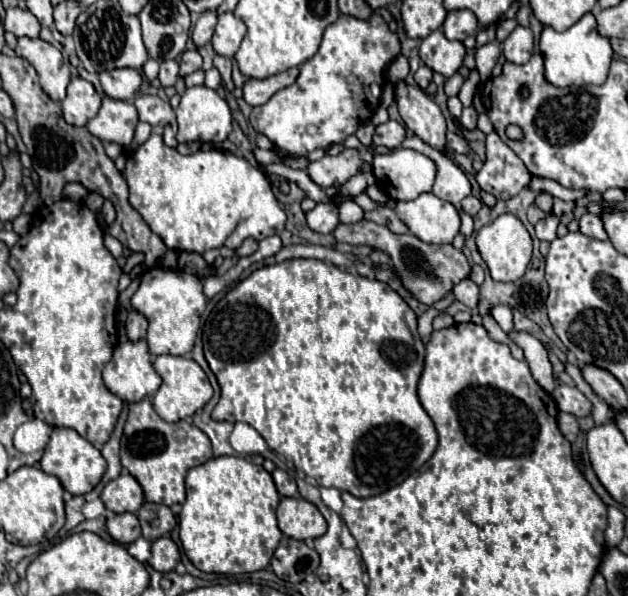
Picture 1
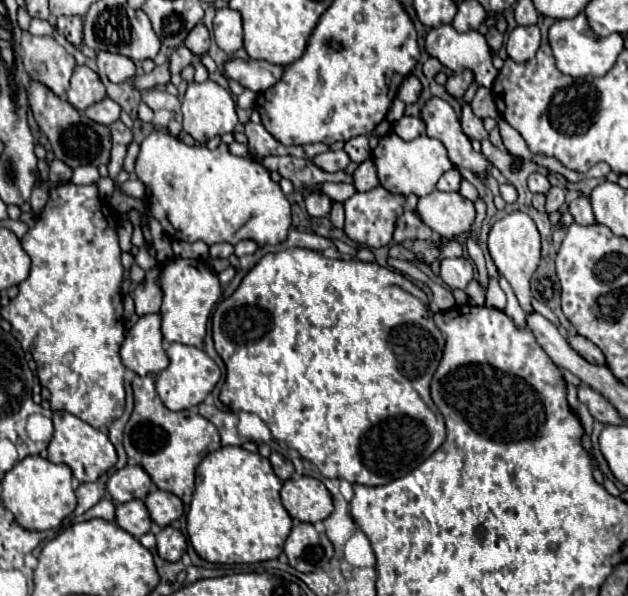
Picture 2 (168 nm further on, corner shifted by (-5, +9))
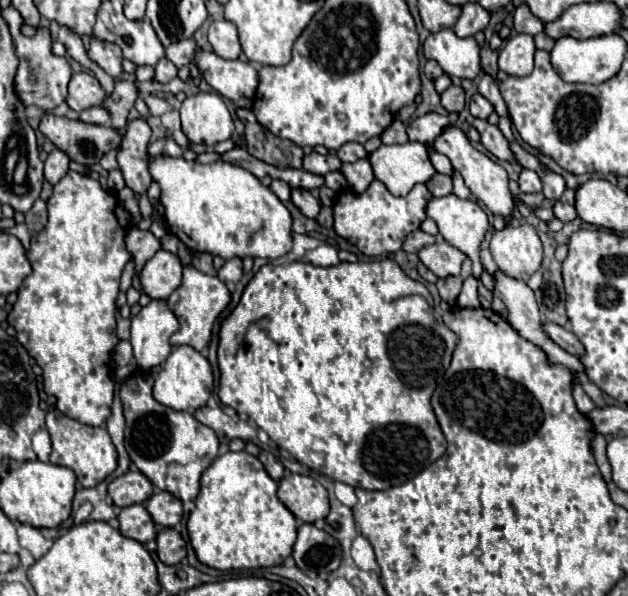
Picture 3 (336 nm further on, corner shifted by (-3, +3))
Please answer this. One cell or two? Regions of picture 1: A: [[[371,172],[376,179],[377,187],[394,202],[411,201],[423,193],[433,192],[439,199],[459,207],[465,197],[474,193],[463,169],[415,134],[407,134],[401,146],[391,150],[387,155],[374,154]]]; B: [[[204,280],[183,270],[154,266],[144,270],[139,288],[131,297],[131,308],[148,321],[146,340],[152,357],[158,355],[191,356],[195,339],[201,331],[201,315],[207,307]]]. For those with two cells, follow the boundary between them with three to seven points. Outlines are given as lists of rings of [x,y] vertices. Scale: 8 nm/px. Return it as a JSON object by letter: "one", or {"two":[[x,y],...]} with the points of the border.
{"A":{"two":[[400,147],[404,146],[419,150],[435,163],[436,173],[431,187],[432,191]]},"B":"one"}

